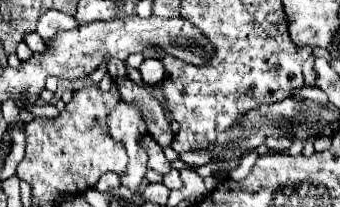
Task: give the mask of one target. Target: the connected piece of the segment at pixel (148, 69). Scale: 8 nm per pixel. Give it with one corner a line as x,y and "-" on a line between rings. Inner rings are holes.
144,59
139,67
143,84
157,84
165,76
165,68
158,59

